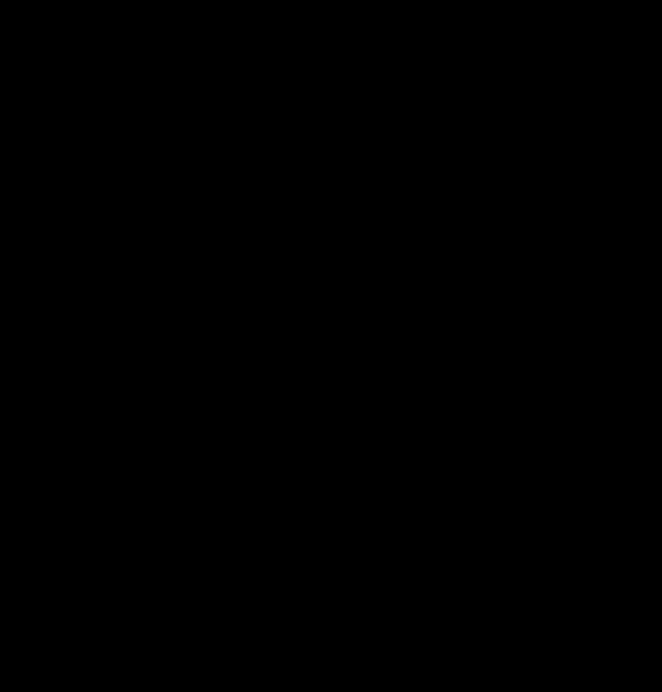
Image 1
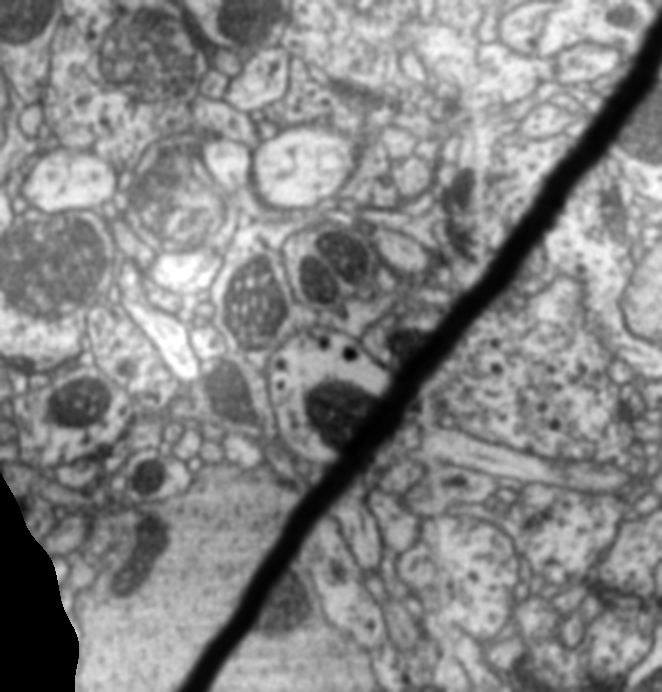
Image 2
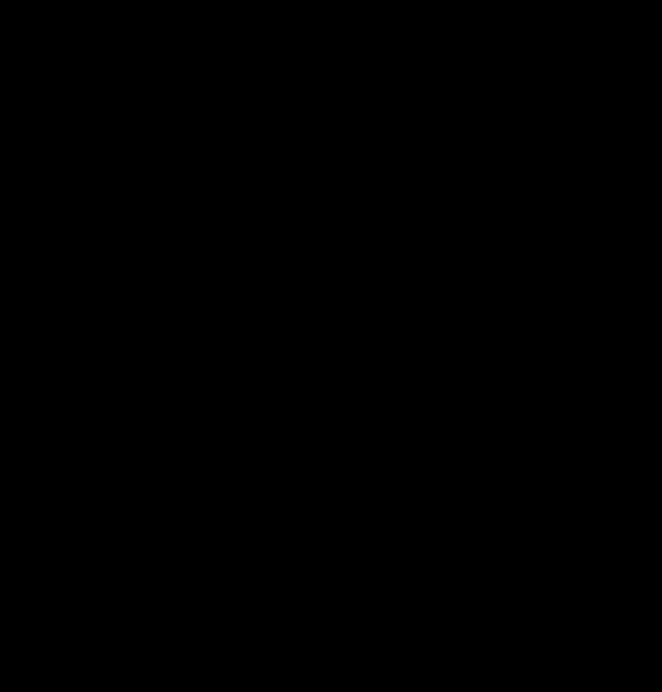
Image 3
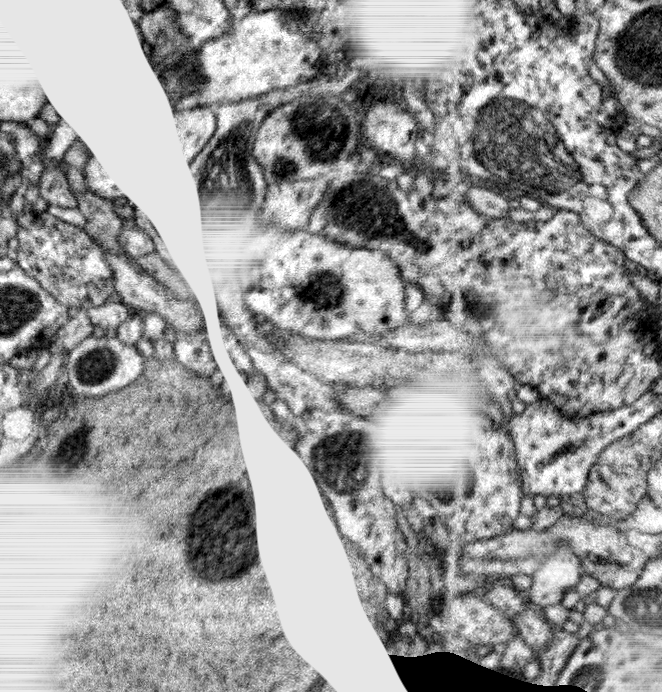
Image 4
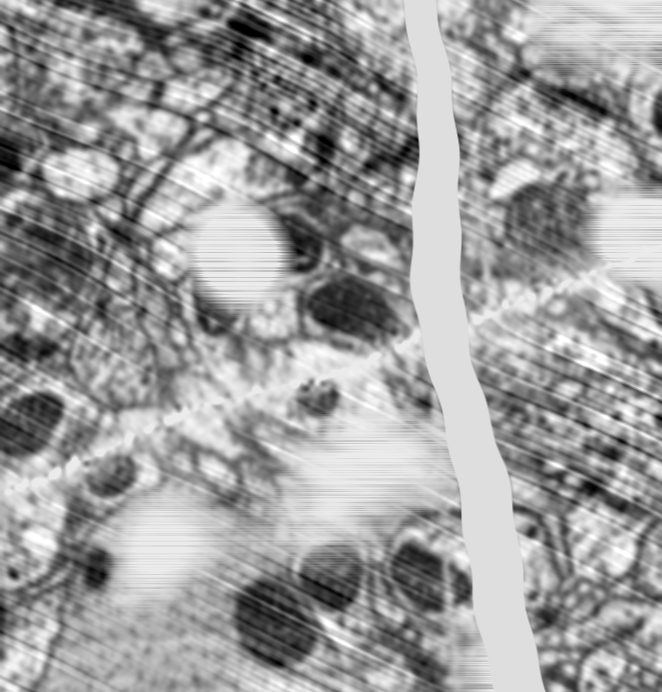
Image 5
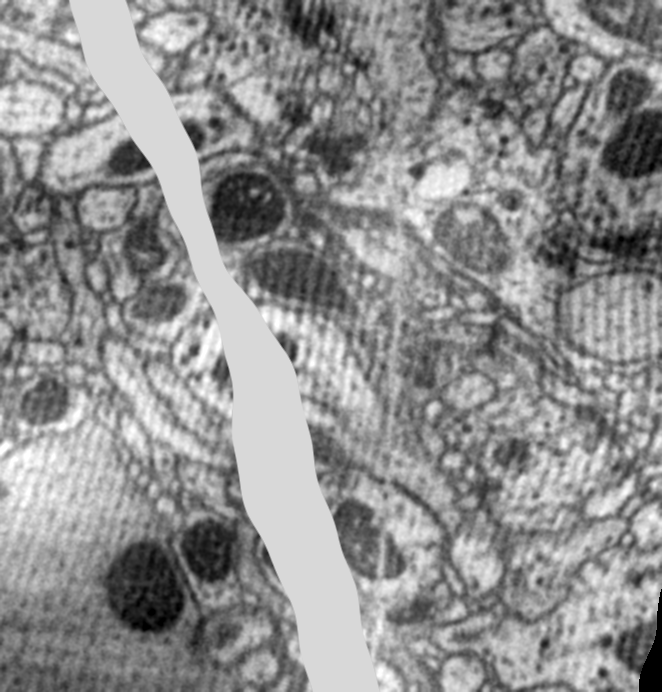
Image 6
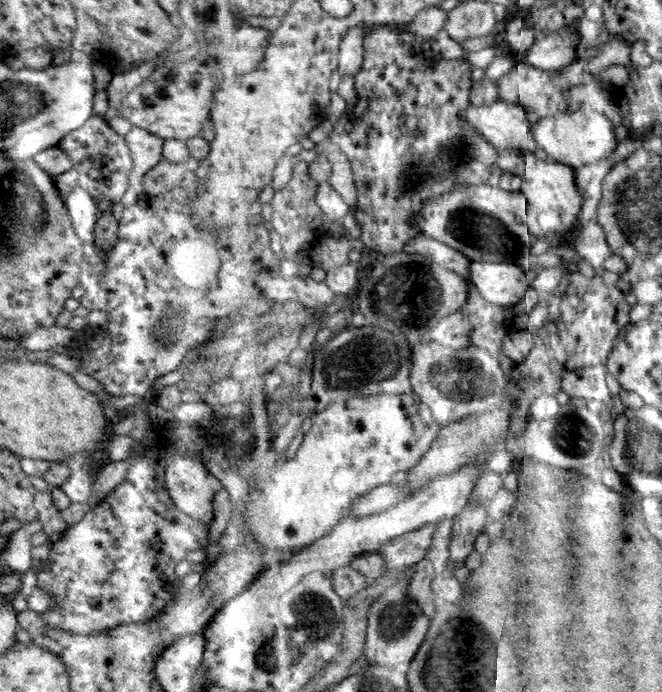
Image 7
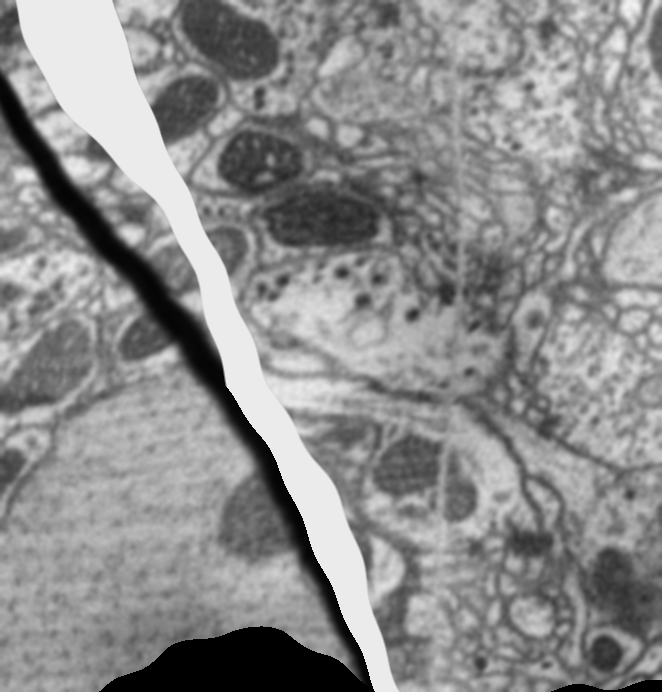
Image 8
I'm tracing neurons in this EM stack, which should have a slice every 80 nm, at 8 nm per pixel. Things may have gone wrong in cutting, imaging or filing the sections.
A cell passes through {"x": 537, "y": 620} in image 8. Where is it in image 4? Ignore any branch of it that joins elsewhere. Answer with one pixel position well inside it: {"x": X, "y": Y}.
{"x": 563, "y": 570}

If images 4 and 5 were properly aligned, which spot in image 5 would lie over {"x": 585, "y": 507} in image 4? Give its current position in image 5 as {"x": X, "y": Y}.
{"x": 634, "y": 587}

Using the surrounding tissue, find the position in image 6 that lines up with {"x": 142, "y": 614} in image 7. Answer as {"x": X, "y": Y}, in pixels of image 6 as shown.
{"x": 515, "y": 521}

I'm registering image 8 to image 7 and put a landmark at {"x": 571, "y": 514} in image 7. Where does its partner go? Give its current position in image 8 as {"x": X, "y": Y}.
{"x": 135, "y": 425}

